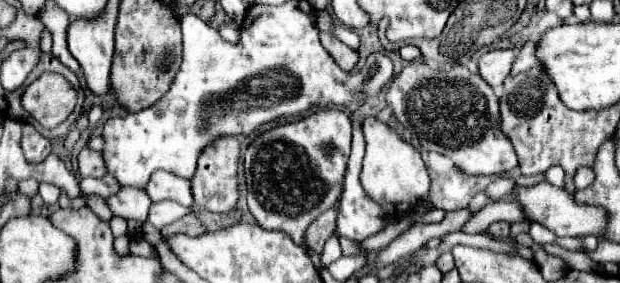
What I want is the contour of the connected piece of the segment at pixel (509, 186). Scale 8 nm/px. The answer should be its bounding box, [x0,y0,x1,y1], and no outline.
[485,179,515,201]

